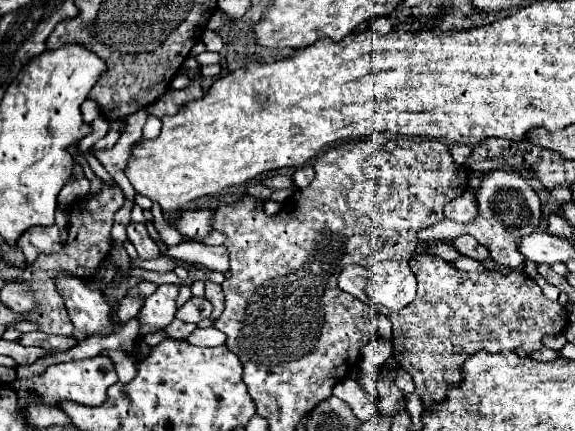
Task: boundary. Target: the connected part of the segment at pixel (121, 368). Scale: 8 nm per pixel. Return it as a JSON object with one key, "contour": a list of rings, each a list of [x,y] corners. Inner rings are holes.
{"contour":[[[121,350],[105,351],[105,353],[111,355],[111,359],[115,361],[115,368],[119,381],[127,384],[136,377],[136,360],[133,356]]]}

